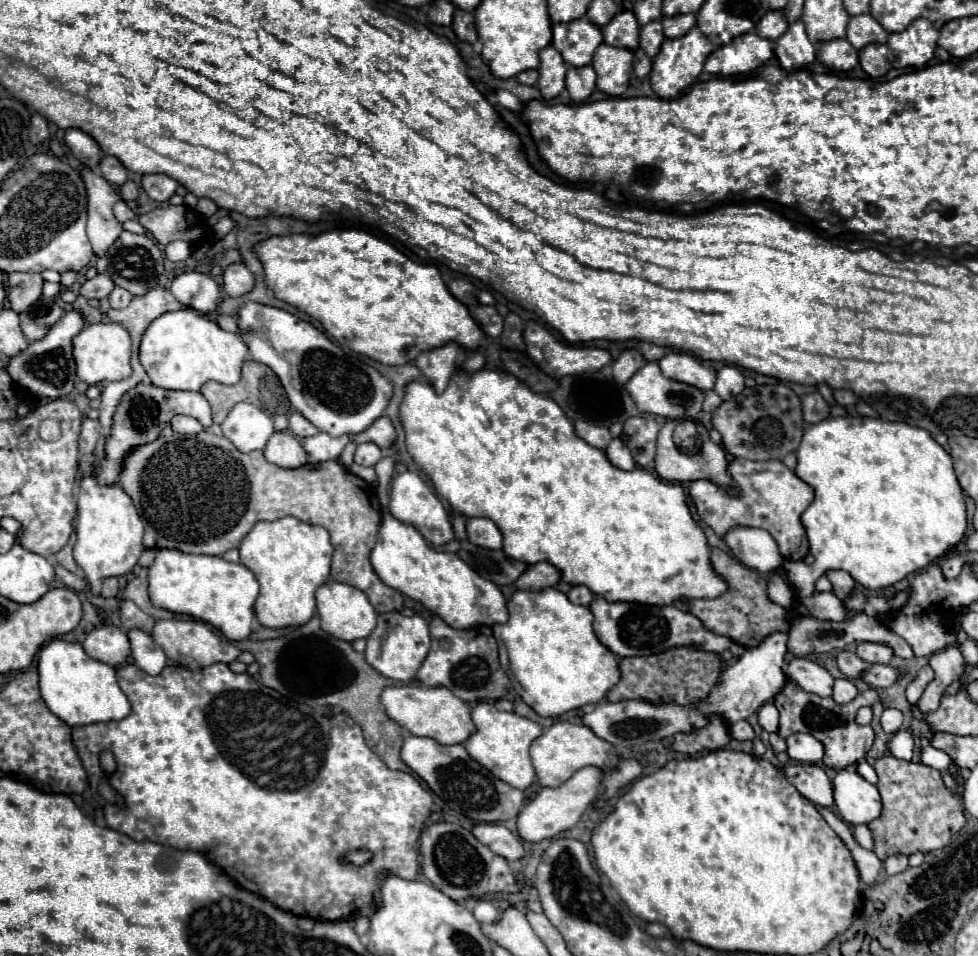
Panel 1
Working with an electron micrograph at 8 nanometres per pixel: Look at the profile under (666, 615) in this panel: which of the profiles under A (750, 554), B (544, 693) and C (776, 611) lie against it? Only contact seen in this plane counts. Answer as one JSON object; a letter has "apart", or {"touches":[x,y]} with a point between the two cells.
{"A":"apart","B":{"touches":[597,636]},"C":{"touches":[709,628]}}

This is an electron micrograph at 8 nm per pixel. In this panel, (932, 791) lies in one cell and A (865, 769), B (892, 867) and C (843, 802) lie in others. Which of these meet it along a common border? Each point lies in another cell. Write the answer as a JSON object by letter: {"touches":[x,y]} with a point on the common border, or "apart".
{"A":{"touches":[875,772]},"B":{"touches":[895,854]},"C":{"touches":[881,805]}}

